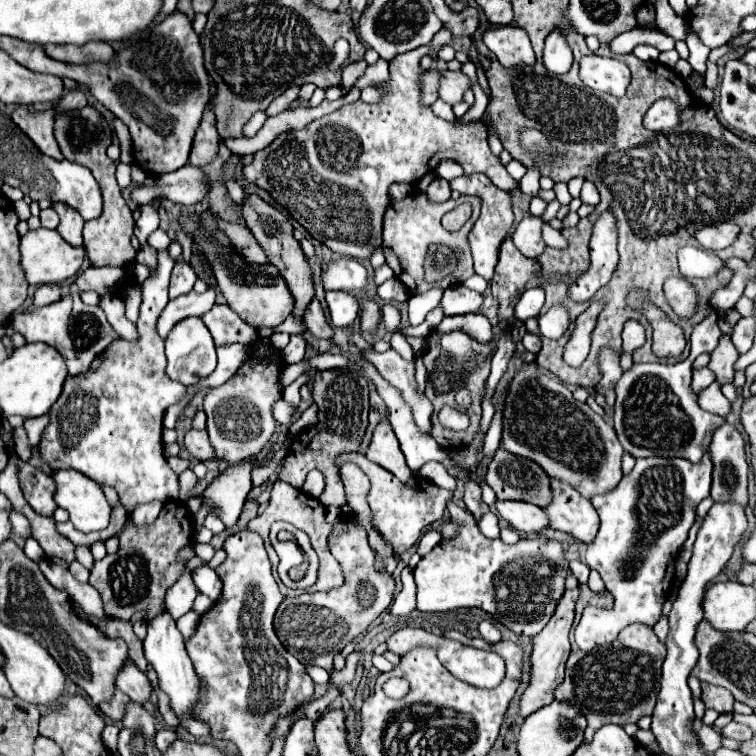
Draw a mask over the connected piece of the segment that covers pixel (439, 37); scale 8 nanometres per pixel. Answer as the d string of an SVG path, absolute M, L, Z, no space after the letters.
M440 29L434 35L432 45L416 47L416 51L398 55L394 61L390 61L392 73L386 81L386 95L380 103L350 103L330 115L312 121L304 131L290 131L280 135L270 147L254 153L254 161L242 169L246 179L254 181L258 187L272 193L272 197L280 205L284 205L290 211L290 215L302 227L306 227L308 233L322 245L330 247L332 251L344 257L354 259L368 259L372 251L382 245L382 219L390 203L388 187L392 183L416 183L426 173L434 171L442 159L454 159L464 167L464 173L484 173L498 189L512 191L518 183L508 175L500 159L492 155L488 147L488 127L484 125L484 121L454 125L436 117L428 105L420 103L420 77L424 73L424 69L420 67L420 59L428 55L432 49L448 45L450 41L452 33L448 29Z

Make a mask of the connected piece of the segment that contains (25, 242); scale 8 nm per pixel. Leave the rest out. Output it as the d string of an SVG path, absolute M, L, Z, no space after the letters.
M36 229L28 231L20 239L20 253L22 253L22 267L26 271L26 279L30 285L44 285L44 283L62 283L78 275L84 263L84 247L72 247L62 239L58 231L50 229Z

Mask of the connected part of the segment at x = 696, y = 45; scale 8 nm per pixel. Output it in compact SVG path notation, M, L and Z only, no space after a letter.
M684 17L684 25L686 25L686 45L690 49L690 59L688 61L694 67L694 71L706 71L706 61L708 61L710 49L704 47L704 43L700 43L696 31L692 31L686 17Z

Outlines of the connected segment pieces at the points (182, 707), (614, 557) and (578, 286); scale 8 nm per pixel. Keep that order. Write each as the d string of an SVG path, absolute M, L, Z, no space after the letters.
M162 611L160 615L154 615L148 621L148 635L144 639L144 657L158 673L158 685L160 689L170 697L170 705L180 717L192 717L190 709L196 703L196 691L198 691L198 677L194 673L192 661L184 649L184 637L176 627L176 621L168 611Z
M704 449L700 463L662 457L638 459L634 471L624 475L614 491L592 497L592 505L600 515L600 531L588 545L586 563L602 575L614 597L614 607L584 609L574 631L576 643L582 651L592 651L612 643L616 635L632 623L654 627L672 589L674 561L694 525L696 505L710 495L710 483L712 461L708 449Z
M604 211L592 229L590 239L590 269L570 283L570 299L572 301L588 301L592 295L610 281L612 271L618 263L618 233L616 233L616 217L612 211Z

